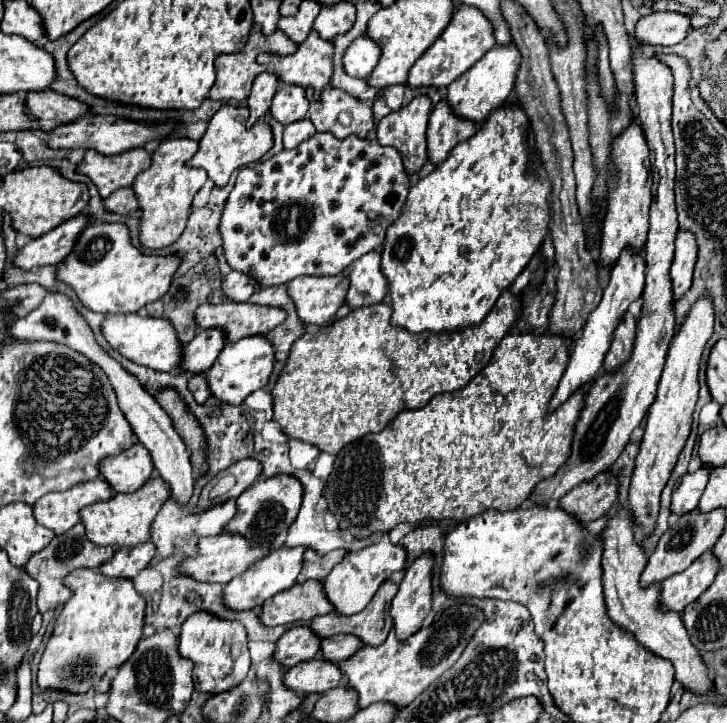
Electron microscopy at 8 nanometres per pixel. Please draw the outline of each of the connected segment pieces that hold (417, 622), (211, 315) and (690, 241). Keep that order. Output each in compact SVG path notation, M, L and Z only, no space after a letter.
M419 557L399 583L399 591L389 609L399 641L417 633L425 615L431 611L431 567L433 557Z
M225 301L219 305L201 305L195 311L199 329L221 329L229 343L249 335L265 335L283 323L285 313L251 303Z
M679 233L675 239L675 255L669 269L669 277L673 283L673 301L677 301L683 293L689 291L695 267L695 237L693 233Z

